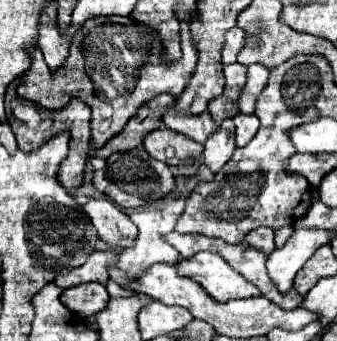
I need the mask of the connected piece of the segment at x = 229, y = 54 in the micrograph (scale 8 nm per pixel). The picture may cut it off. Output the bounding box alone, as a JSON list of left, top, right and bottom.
[221,26,245,66]

